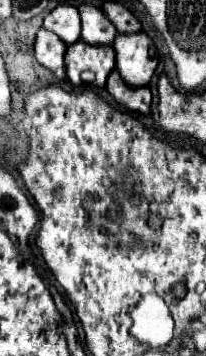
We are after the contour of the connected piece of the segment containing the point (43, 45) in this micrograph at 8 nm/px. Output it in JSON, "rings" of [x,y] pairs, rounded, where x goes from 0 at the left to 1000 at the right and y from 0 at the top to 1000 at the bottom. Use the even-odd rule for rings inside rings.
{"rings":[[[209,79],[189,84],[170,112],[170,163],[209,191],[257,202],[286,225],[316,225],[316,180],[306,180],[316,140],[325,129],[296,112],[277,112],[267,96],[238,96]]]}

